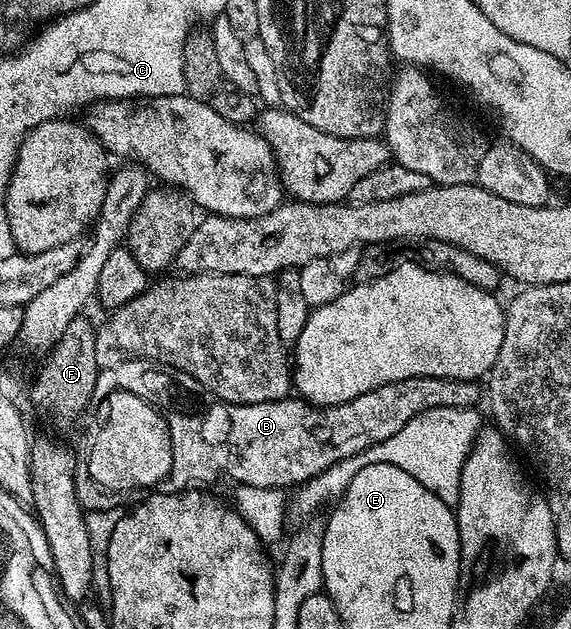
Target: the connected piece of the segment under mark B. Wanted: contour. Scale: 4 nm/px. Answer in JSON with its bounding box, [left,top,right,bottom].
[94,358,478,488]

